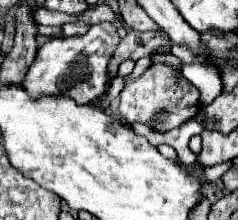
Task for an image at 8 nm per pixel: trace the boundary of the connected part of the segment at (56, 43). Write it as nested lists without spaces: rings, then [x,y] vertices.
[[[101,22],[93,24],[83,36],[69,38],[49,38],[37,52],[33,68],[29,68],[23,84],[25,90],[37,98],[41,94],[65,94],[75,98],[79,104],[89,104],[97,96],[101,96],[111,84],[113,76],[109,72],[109,62],[119,46],[119,34],[115,24]]]

